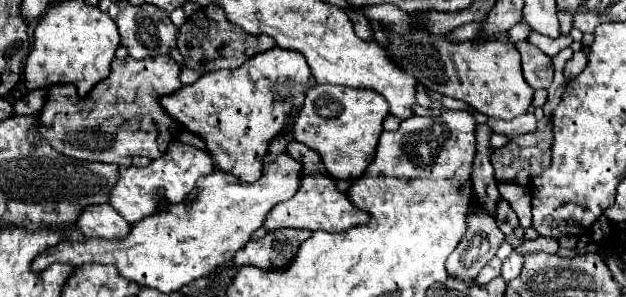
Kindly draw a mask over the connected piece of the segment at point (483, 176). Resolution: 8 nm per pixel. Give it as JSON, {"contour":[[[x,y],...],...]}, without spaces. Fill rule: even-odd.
{"contour":[[[477,125],[475,129],[477,153],[473,159],[473,191],[479,197],[479,201],[485,205],[485,209],[489,209],[489,213],[495,215],[495,203],[499,199],[499,191],[493,177],[493,165],[489,161],[491,133],[493,131],[487,125]]]}

